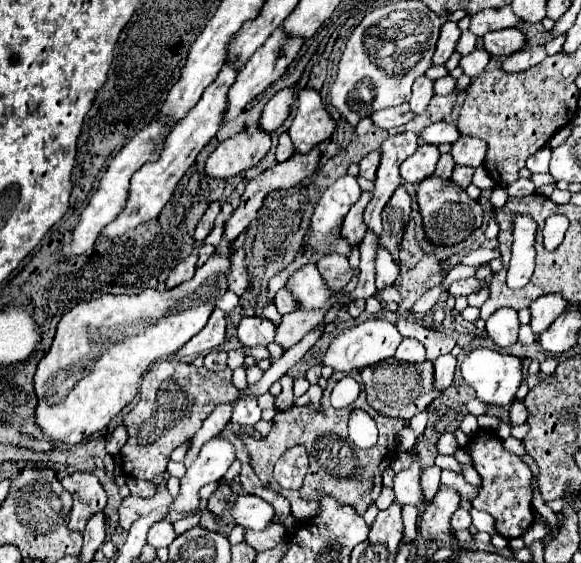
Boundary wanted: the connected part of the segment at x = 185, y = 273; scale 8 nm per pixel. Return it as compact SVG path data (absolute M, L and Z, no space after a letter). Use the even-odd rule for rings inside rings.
M190 254L188 258L184 258L184 260L170 272L170 276L168 276L168 280L166 280L166 288L176 288L176 286L188 282L188 280L194 276L196 260L198 260L196 254Z

